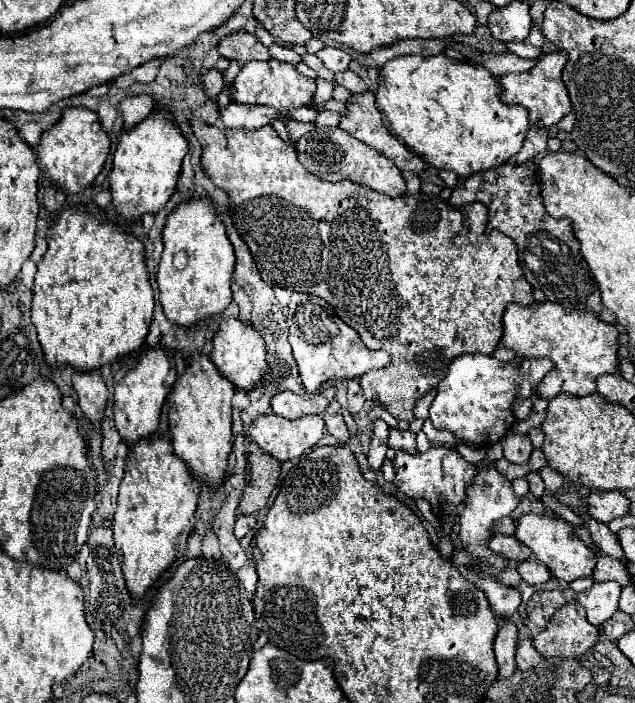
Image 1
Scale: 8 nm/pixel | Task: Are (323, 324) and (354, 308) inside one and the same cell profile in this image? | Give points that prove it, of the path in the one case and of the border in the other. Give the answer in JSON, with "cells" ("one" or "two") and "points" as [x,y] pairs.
{"cells":"two","points":[[335,313],[345,323],[347,323],[347,325],[349,325],[351,329],[354,329],[361,338]]}

